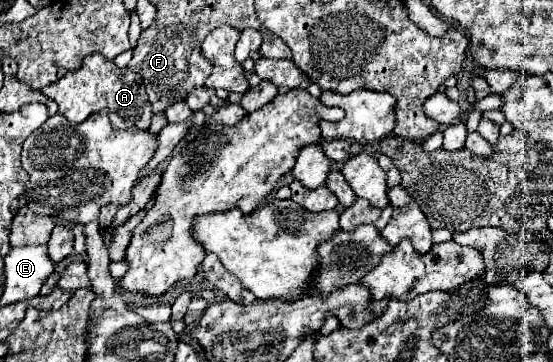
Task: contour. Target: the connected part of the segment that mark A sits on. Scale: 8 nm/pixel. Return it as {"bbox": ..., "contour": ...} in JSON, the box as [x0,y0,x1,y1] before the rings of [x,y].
{"bbox":[41,54,151,132],"contour":[[[89,54],[77,72],[65,74],[55,84],[45,86],[41,92],[59,104],[59,114],[63,114],[71,124],[79,124],[87,116],[101,110],[109,112],[113,128],[127,128],[137,132],[147,130],[151,124],[151,104],[147,100],[141,78],[129,68],[117,68],[101,54]]]}

